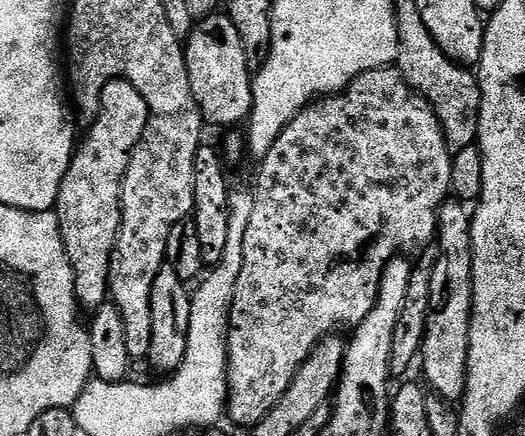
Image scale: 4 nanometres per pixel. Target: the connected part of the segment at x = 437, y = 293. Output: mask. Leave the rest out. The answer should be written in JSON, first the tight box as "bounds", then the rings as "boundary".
{"bounds":[419,200,473,404],"boundary":[[[460,200],[452,201],[442,201],[437,208],[437,262],[432,263],[431,300],[425,339],[421,341],[419,366],[425,369],[424,381],[428,389],[446,402],[457,404],[465,397],[469,363],[469,333],[473,315],[473,220],[466,203]]]}

